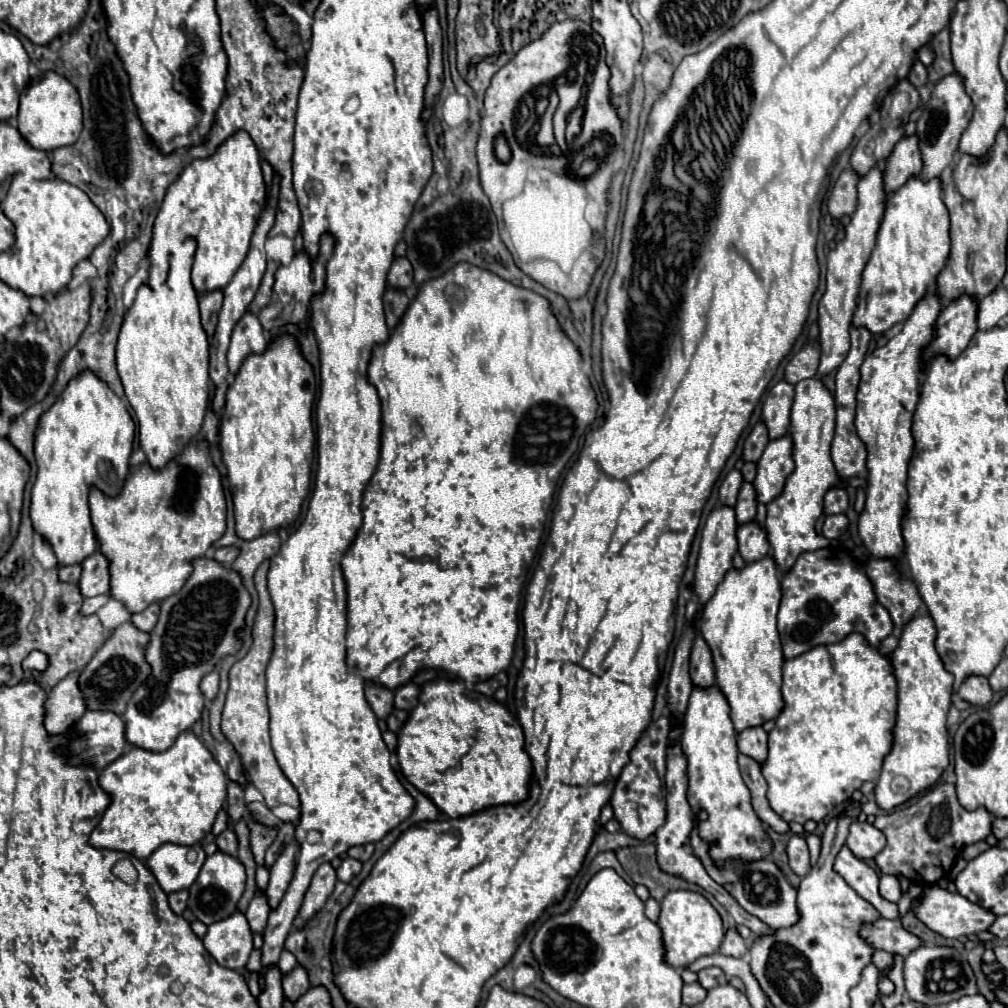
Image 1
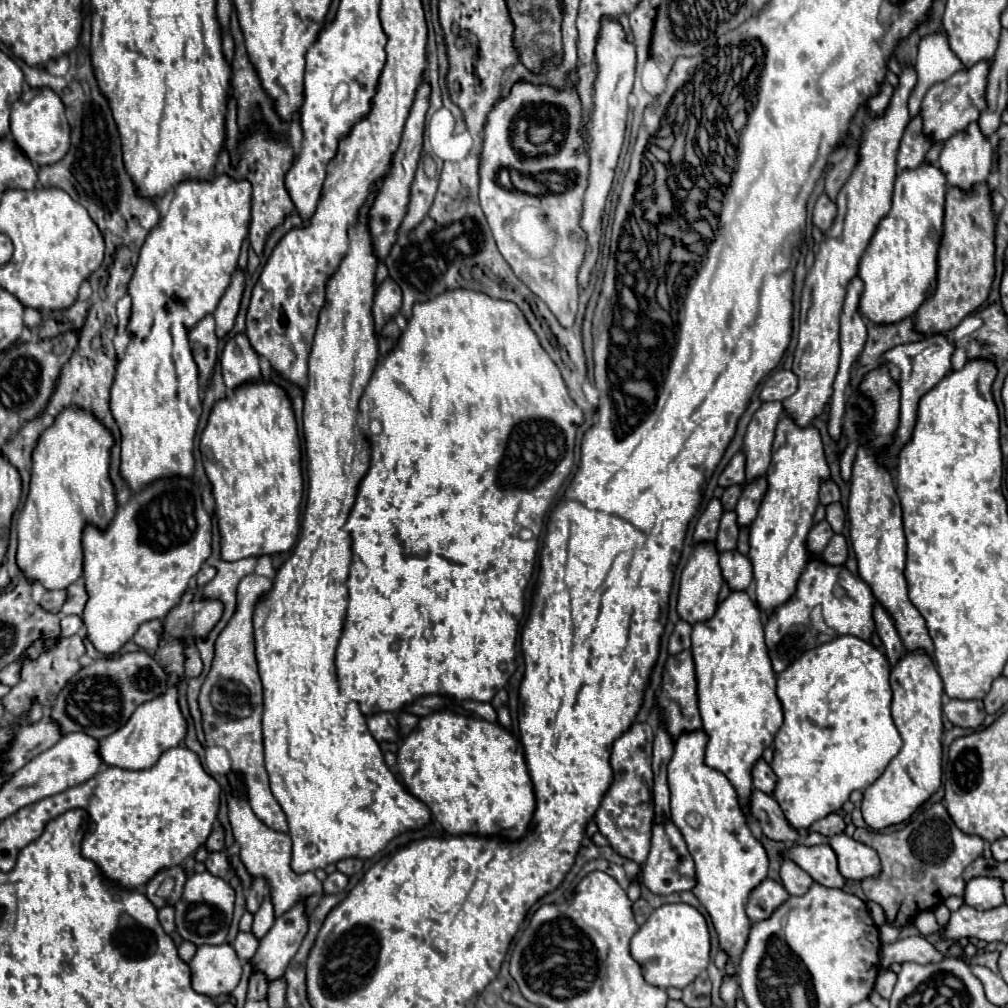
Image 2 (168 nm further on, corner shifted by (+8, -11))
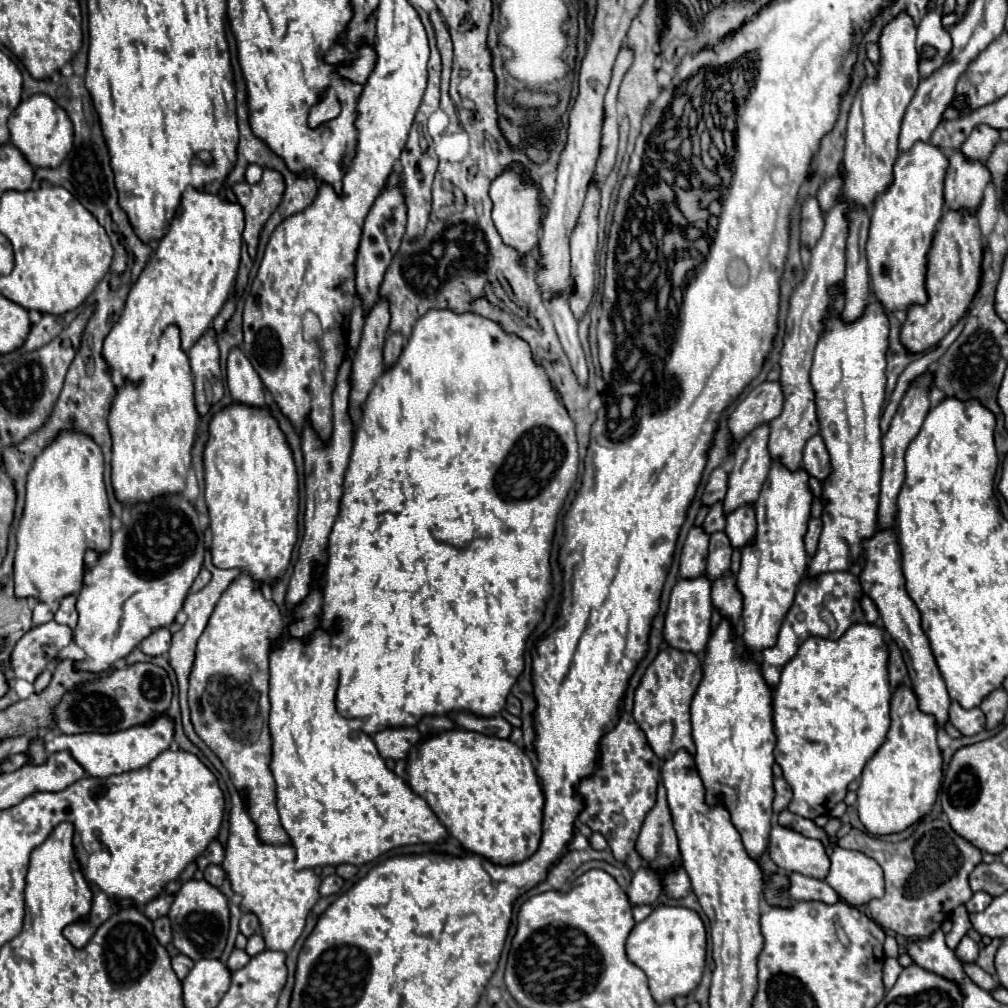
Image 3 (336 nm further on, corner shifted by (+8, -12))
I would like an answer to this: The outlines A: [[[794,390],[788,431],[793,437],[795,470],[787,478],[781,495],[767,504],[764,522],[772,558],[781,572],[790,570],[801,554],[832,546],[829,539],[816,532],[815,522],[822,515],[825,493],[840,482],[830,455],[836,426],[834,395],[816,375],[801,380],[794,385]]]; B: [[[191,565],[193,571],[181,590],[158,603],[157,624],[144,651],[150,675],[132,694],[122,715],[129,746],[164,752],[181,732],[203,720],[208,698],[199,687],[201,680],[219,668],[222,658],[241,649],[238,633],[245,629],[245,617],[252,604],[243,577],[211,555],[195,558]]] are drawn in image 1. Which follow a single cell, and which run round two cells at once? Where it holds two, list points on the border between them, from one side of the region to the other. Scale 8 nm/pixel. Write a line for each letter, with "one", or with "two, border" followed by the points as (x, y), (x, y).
A: one
B: one

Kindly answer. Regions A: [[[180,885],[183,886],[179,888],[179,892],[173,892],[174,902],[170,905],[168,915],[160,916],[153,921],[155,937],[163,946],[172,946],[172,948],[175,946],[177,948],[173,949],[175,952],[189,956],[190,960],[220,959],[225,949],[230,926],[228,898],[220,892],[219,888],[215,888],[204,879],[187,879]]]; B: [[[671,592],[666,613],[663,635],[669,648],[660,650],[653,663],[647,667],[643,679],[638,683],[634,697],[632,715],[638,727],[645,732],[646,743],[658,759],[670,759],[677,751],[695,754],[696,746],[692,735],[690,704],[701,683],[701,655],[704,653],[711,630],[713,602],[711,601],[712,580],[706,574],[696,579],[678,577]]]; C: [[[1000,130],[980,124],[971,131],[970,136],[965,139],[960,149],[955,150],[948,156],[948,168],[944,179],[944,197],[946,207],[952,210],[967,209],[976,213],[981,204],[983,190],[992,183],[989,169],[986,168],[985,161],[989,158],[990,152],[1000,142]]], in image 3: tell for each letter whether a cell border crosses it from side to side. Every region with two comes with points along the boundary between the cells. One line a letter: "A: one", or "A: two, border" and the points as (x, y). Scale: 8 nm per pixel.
A: two, border (168, 915), (171, 927), (171, 945)
B: two, border (669, 647), (692, 651), (700, 656)
C: two, border (959, 149), (970, 159), (980, 159), (984, 163)

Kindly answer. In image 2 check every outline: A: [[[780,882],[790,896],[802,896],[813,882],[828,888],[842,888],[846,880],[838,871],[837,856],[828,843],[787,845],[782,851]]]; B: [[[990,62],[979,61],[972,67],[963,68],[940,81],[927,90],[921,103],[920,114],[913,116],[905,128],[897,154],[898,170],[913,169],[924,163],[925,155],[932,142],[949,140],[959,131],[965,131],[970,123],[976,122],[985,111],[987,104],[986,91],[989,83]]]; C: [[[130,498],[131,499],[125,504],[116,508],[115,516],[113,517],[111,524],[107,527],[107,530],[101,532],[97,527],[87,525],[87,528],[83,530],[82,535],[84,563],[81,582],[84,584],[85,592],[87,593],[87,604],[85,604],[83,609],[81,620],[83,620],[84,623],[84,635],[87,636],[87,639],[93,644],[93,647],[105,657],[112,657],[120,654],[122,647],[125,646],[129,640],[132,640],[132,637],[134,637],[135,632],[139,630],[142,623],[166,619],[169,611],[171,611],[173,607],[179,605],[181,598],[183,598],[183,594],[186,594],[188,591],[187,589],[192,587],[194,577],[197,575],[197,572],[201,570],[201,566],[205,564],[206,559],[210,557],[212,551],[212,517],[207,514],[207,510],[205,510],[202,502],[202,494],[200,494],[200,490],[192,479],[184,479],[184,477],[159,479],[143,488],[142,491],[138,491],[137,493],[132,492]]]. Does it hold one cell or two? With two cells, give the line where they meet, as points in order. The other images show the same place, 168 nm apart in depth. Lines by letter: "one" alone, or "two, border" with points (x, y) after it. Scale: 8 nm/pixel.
A: two, border (782, 860), (789, 858), (800, 866), (814, 881)
B: two, border (920, 113), (923, 120), (923, 131), (929, 134), (933, 141)
C: one

